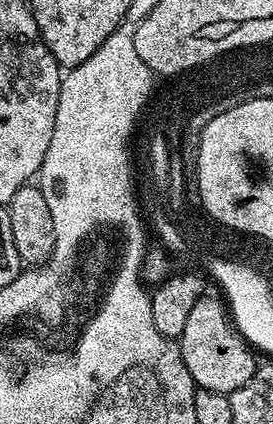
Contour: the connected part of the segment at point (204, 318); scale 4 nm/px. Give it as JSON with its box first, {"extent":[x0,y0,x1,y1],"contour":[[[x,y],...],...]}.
{"extent":[180,296,256,395],"contour":[[[203,296],[196,300],[184,325],[180,345],[182,359],[195,387],[230,395],[233,390],[252,380],[256,369],[255,351],[246,337],[238,331],[227,303],[221,297],[218,298]]]}

